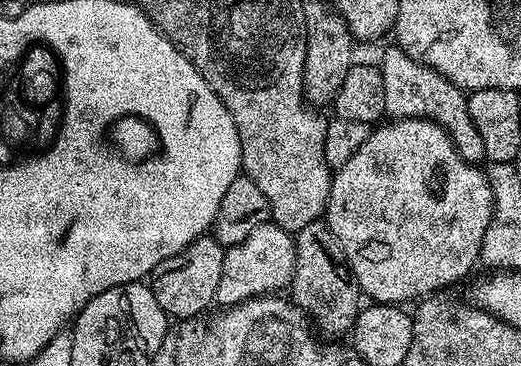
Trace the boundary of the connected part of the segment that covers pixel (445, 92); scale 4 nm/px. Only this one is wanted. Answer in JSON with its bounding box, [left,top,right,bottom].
[381,45,487,165]

